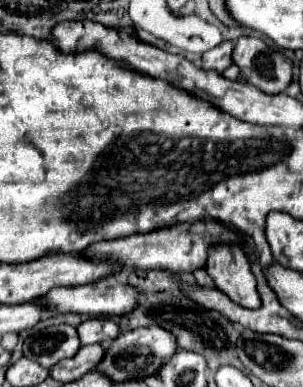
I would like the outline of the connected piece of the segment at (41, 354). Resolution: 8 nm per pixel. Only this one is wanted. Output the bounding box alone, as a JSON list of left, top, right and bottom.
[23,324,81,370]

